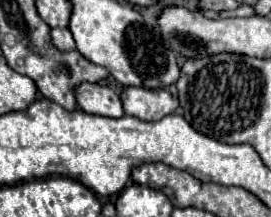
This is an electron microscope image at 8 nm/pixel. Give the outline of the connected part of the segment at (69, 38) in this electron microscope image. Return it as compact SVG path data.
M51 29L51 37L53 37L53 45L59 51L73 51L75 49L75 39L69 29Z

